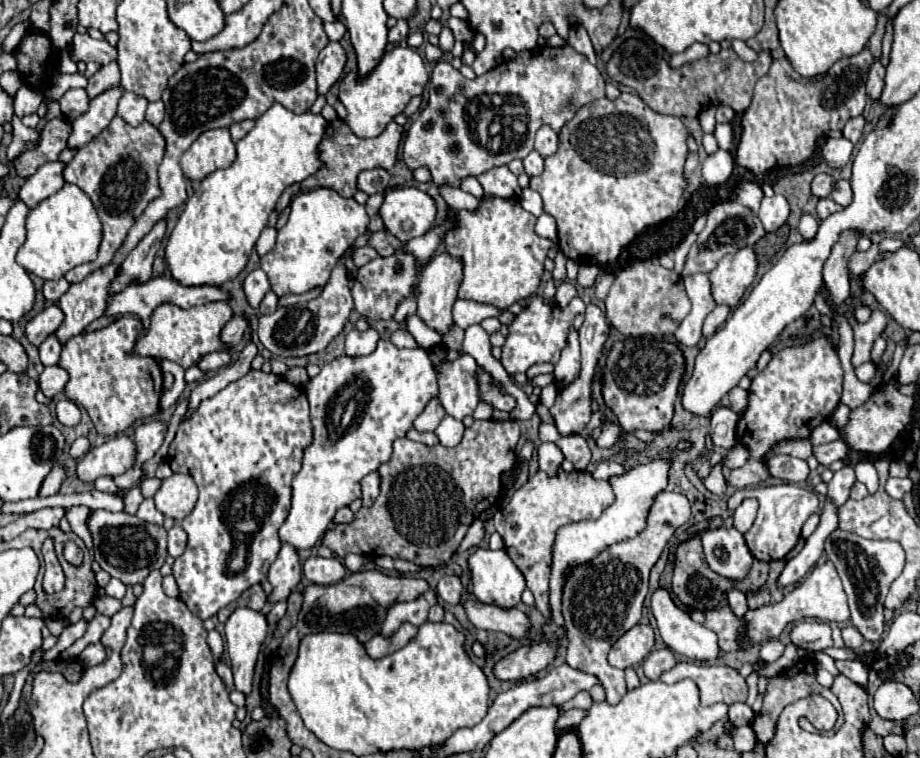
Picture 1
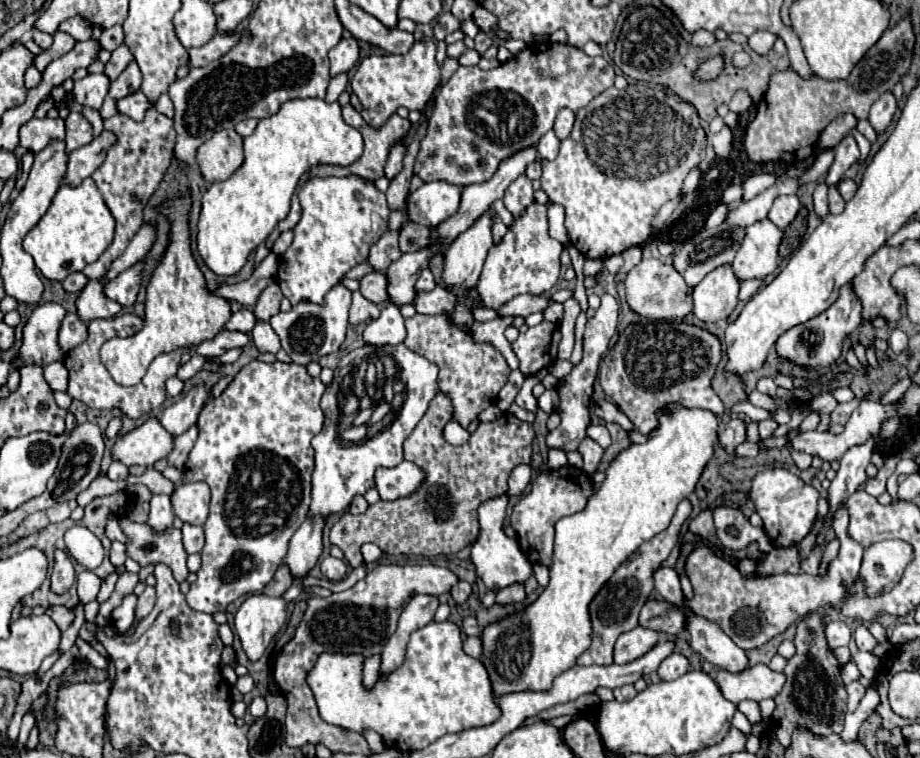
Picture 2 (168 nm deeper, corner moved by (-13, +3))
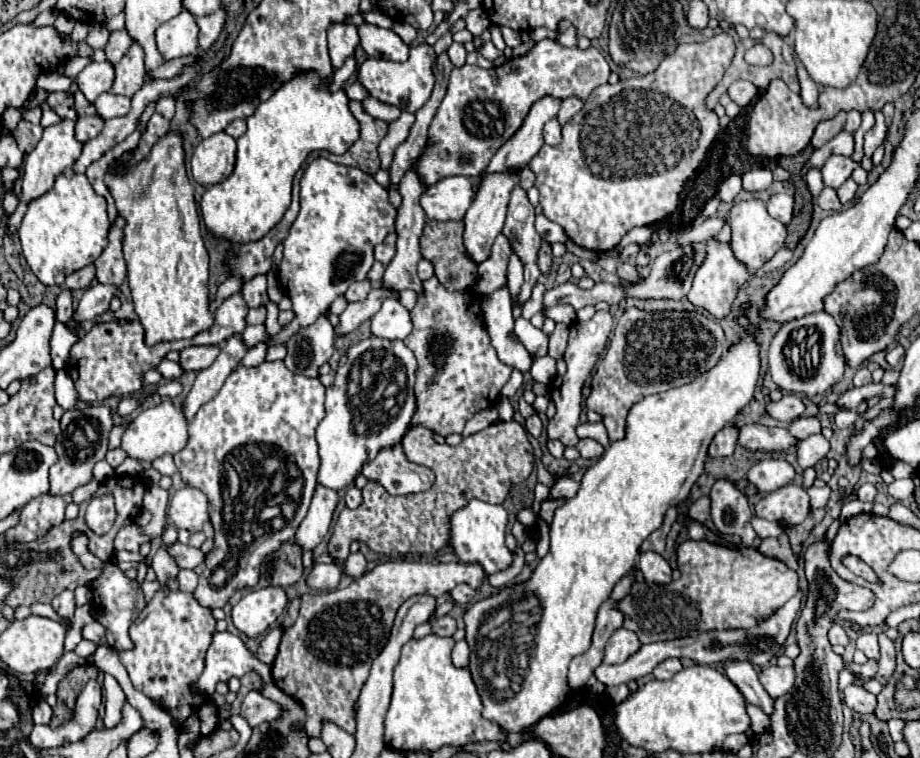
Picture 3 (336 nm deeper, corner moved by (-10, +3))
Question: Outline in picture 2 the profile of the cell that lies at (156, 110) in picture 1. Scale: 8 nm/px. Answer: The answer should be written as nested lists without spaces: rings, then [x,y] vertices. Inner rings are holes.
[[[162,93],[162,97],[154,103],[154,107],[156,107],[160,113],[164,113],[166,117],[174,117],[174,103],[172,103],[172,99],[168,97],[168,93]]]

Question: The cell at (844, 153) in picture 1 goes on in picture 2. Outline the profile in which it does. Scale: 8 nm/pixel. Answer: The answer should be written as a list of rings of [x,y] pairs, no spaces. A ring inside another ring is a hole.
[[[846,135],[834,147],[834,151],[836,151],[836,157],[834,157],[834,163],[832,163],[832,167],[830,167],[828,175],[826,175],[826,185],[838,185],[840,179],[844,177],[846,169],[860,159],[860,151],[858,151],[858,145],[856,145],[852,135]]]

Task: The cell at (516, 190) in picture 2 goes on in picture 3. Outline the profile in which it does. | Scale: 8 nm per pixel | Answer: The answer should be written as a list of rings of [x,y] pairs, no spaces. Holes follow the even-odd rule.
[[[519,185],[511,191],[511,201],[507,209],[507,219],[503,227],[503,235],[509,237],[511,247],[519,255],[525,267],[525,283],[521,285],[521,293],[513,297],[513,307],[523,307],[527,299],[531,297],[533,287],[537,285],[539,279],[539,269],[535,265],[535,253],[539,249],[539,233],[535,231],[535,211],[533,205],[527,199],[525,189]]]

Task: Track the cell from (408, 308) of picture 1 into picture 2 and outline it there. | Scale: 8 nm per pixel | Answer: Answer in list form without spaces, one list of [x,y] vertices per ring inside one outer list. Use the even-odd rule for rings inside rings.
[[[424,269],[416,281],[416,289],[424,289],[424,291],[430,291],[434,289],[436,283],[434,283],[434,277],[432,277],[432,271],[430,269]]]

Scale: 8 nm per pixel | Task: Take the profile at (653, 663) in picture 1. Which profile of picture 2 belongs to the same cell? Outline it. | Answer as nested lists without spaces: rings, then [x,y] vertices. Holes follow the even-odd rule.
[[[672,653],[670,657],[666,657],[666,659],[660,663],[660,667],[658,667],[658,677],[660,677],[662,681],[674,681],[674,679],[678,679],[680,675],[684,675],[684,673],[688,671],[688,667],[690,667],[690,663],[688,663],[688,659],[686,659],[684,655]]]

